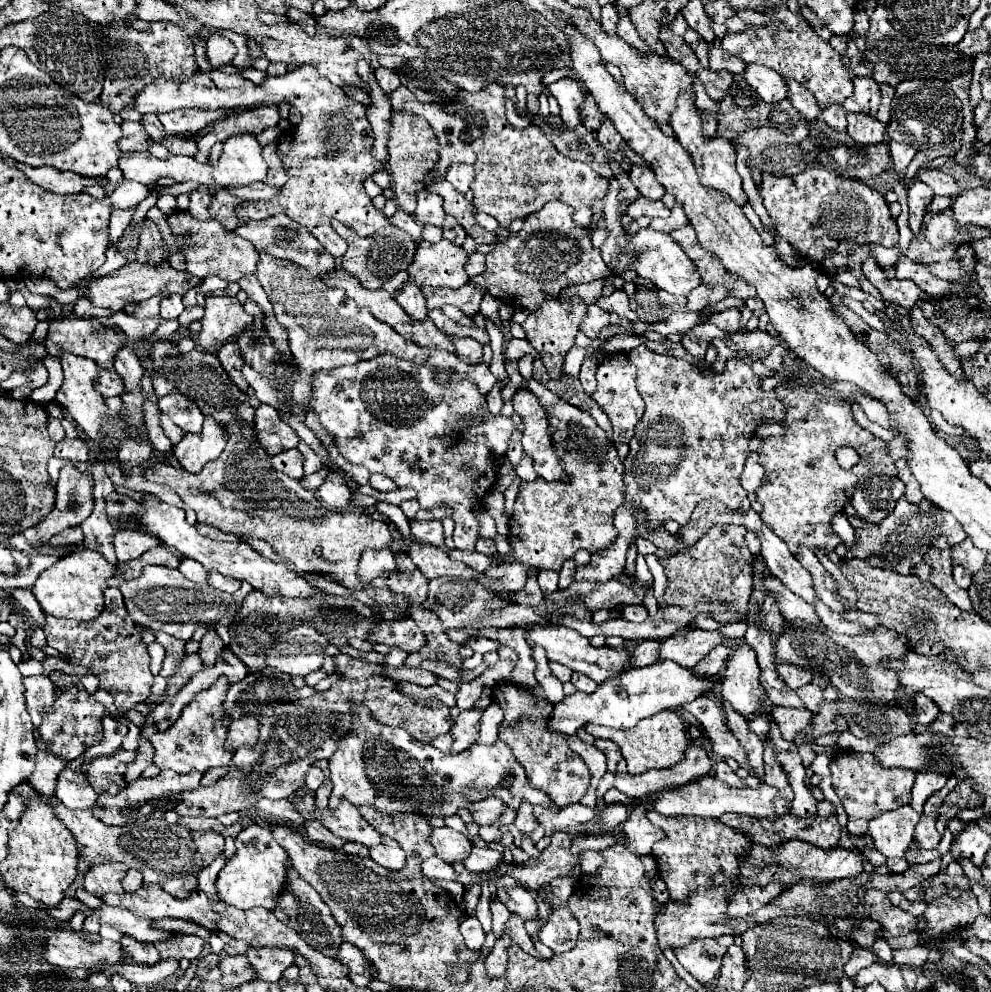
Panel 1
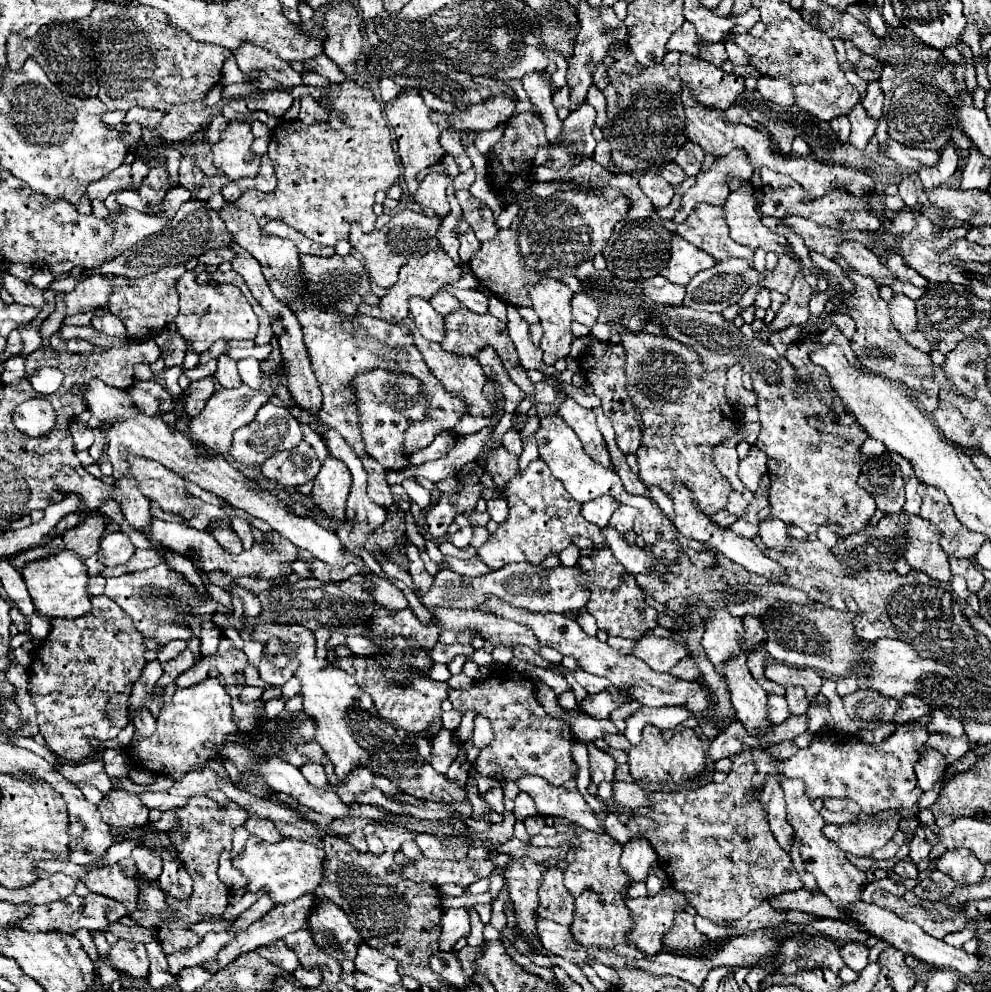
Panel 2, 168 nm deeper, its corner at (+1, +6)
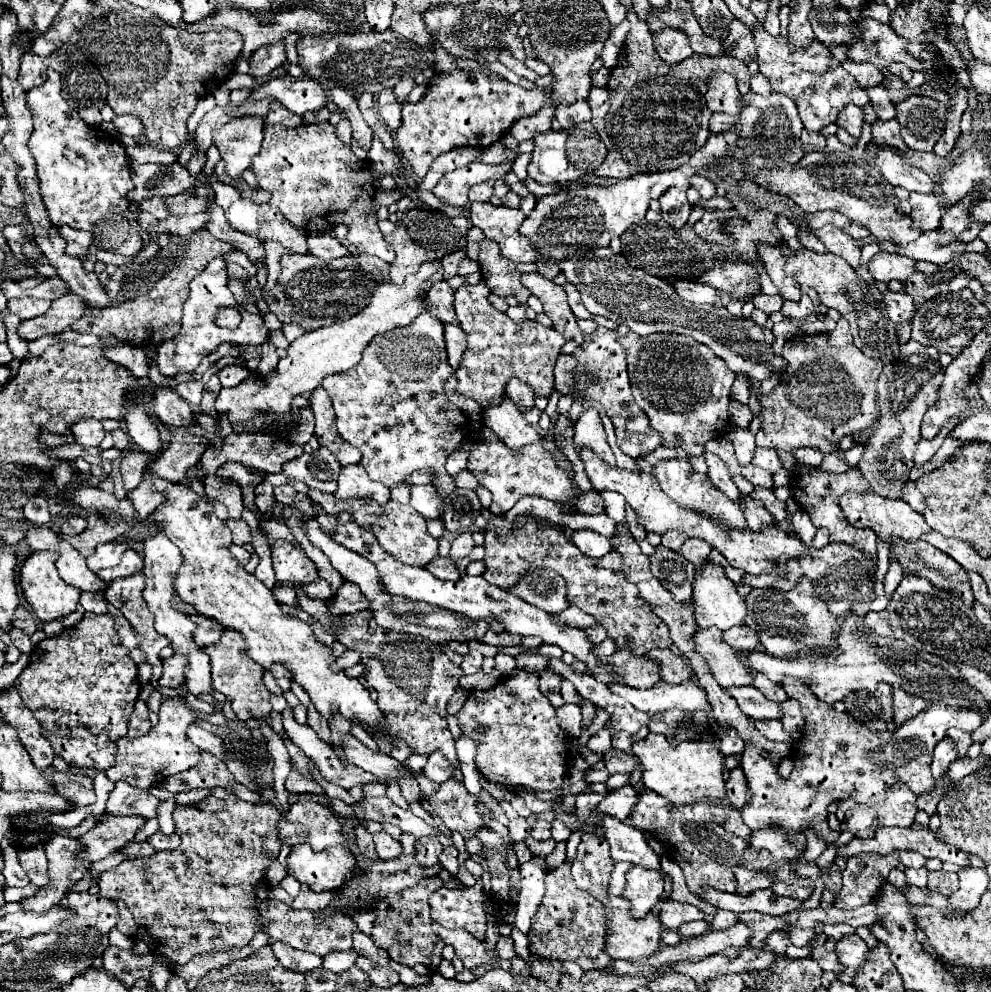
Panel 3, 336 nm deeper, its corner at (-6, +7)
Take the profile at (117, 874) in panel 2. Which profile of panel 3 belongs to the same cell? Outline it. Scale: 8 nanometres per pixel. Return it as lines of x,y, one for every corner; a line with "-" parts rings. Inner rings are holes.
211,796
199,804
177,806
173,820
177,834
181,834
181,844
175,850
123,862
115,870
107,870
99,876
99,894
119,898
127,904
137,922
137,928
141,930
135,934
135,940
143,940
151,948
151,954
165,956
175,964
185,964
203,952
223,952
231,946
247,946
257,930
267,932
269,944
281,941
319,956
325,956
331,950
353,948
351,936
357,930
357,924
341,912
331,916
317,916
317,912
311,910
291,910
287,904
273,898
271,886
265,880
265,872
281,848
277,830
281,810
275,804
251,804
239,800
237,796
227,796
225,800

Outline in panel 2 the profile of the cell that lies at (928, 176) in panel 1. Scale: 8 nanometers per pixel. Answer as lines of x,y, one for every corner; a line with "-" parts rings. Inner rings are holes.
888,139
888,157
894,159
896,163
900,163
900,167
910,169
910,171
918,171
920,167
932,167
938,161
938,153
936,151
928,151
928,149
912,149
906,145
900,145
898,141

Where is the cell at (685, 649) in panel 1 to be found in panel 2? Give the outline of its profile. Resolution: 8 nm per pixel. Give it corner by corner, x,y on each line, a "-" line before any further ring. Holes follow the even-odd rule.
642,637
636,641
632,655
646,661
654,671
670,671
688,655
688,645
676,637

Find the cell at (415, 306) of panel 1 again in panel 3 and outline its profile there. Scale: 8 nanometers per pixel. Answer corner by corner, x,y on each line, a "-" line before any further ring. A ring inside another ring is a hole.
445,324
445,342
447,342
447,354
449,354
449,364
453,368
459,368
459,362
463,358
463,352
467,348
467,338
465,332
459,326

